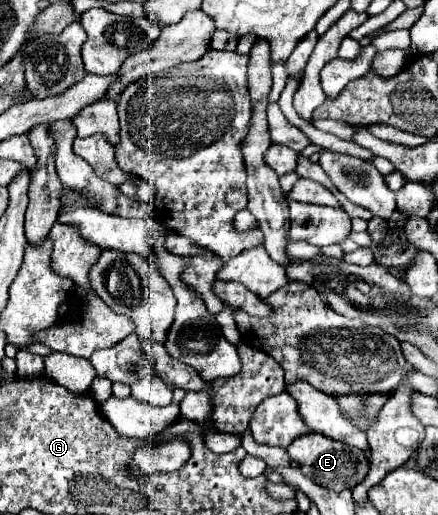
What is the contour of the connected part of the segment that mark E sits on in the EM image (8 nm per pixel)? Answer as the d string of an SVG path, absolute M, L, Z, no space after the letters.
M303 434L303 436L295 438L295 442L291 442L287 452L289 452L291 460L299 462L299 470L303 474L307 474L315 484L325 486L333 492L343 492L345 488L357 486L369 472L367 456L363 450L343 446L341 442L335 442L323 434Z

